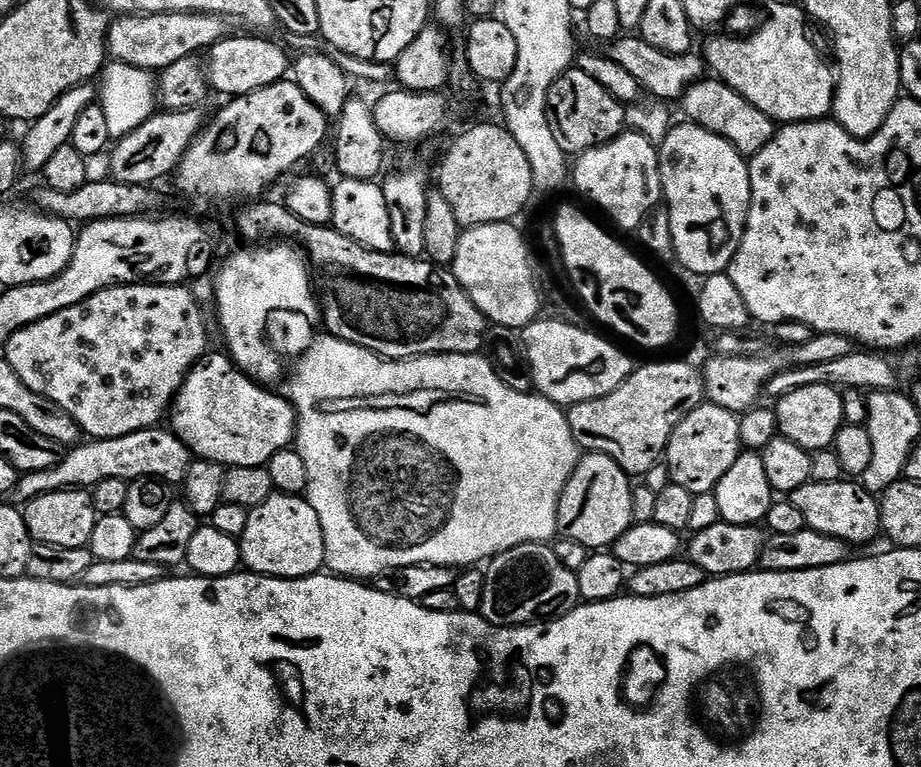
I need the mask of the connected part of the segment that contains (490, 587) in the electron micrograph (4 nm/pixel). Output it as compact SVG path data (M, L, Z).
M523 544L500 552L487 561L479 615L499 628L534 624L572 611L581 603L578 578L566 570L548 544Z

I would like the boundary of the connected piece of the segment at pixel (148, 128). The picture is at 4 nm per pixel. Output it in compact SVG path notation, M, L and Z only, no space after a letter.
M199 108L182 110L181 112L157 111L138 130L119 137L111 149L112 161L108 168L111 179L127 184L155 185L155 180L163 176L171 177L180 166L180 160L186 154L186 150L194 142L194 138L200 133L206 123L205 113Z

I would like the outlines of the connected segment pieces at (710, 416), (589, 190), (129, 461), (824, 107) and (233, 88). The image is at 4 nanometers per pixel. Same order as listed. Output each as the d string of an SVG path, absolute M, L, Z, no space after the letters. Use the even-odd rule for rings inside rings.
M711 402L699 404L670 434L668 448L663 454L663 463L668 466L672 483L690 490L692 496L715 492L718 482L726 475L726 470L734 466L740 457L741 446L738 438L740 416Z
M625 130L615 136L609 144L599 144L579 153L575 157L574 167L570 172L571 179L576 179L576 188L584 196L589 196L614 223L620 228L636 230L640 223L661 203L660 187L660 154L657 145L651 144L645 136Z
M164 426L143 428L134 434L122 434L122 438L89 439L69 447L58 466L50 470L23 473L16 481L14 496L20 499L21 505L25 505L42 494L65 492L68 488L90 490L105 478L122 478L129 482L138 478L150 478L162 480L169 486L180 486L183 485L184 475L193 459L192 453L176 437L176 433Z
M799 3L772 4L768 8L768 17L761 22L760 28L749 36L716 36L704 44L702 59L707 71L726 86L733 88L750 106L758 106L777 125L801 124L807 120L826 120L833 115L833 104L837 88L837 79L831 63L820 60L820 52L812 45L808 37L806 13Z
M229 34L206 52L208 87L213 93L221 92L224 98L248 96L254 90L262 90L285 79L290 72L289 53L279 43L276 45L274 41L268 40L272 38L260 34L244 35L248 36Z

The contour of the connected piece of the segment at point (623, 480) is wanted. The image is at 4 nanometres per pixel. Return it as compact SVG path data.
M597 452L581 455L580 461L576 463L576 469L570 474L560 495L560 505L556 515L557 533L566 538L574 538L574 542L582 542L582 546L586 546L589 550L611 549L612 543L634 523L632 519L633 487L633 481L628 473L622 471L618 462L614 462L609 456L603 456Z

